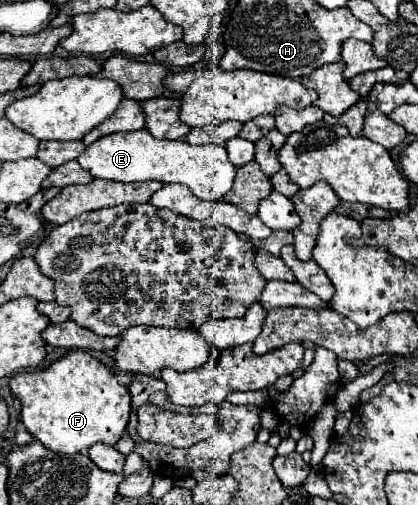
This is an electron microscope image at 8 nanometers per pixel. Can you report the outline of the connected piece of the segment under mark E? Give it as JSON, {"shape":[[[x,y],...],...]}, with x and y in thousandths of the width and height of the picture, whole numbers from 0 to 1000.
{"shape":[[[349,257],[258,265],[215,285],[191,305],[187,321],[225,352],[254,352],[278,360],[378,356],[378,360],[440,364],[478,396],[526,396],[555,372],[565,345],[565,333],[545,317],[536,289],[522,285],[459,289],[440,277],[378,277]]]}

